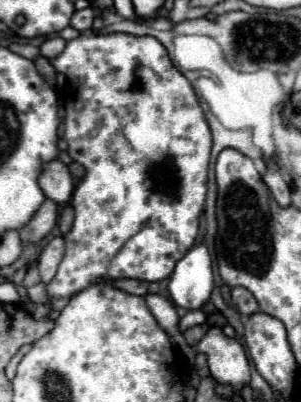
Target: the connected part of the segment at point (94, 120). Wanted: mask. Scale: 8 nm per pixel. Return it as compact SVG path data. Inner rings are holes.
M81 34L75 40L69 40L63 54L59 58L51 60L57 72L63 72L67 76L67 98L65 98L65 132L63 138L67 140L67 152L69 156L83 164L85 168L85 176L79 182L79 186L73 192L71 204L75 208L75 222L71 226L71 230L65 234L65 256L59 264L59 270L55 274L55 278L49 282L47 290L51 298L59 298L59 296L73 296L81 290L85 290L91 284L101 282L103 278L137 278L137 280L145 280L145 282L157 282L163 278L169 278L169 274L173 272L173 266L185 256L185 252L193 246L197 234L199 234L199 216L203 212L203 204L205 204L205 194L207 194L207 168L209 168L209 152L211 152L211 132L205 120L205 114L199 106L199 100L195 96L195 90L191 86L191 82L173 66L173 62L167 56L165 46L161 46L161 42L157 42L157 38L153 36L133 36L133 34ZM127 106L135 106L137 112L137 120L131 122L125 130L121 130L119 126L119 118L127 114Z

